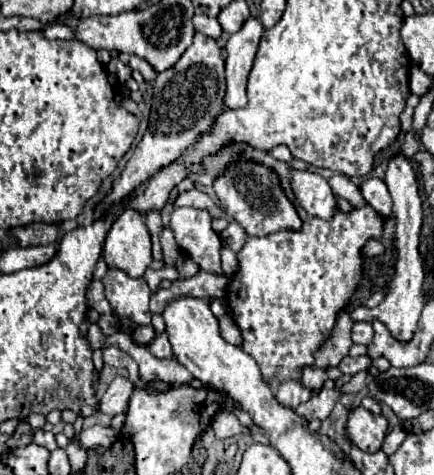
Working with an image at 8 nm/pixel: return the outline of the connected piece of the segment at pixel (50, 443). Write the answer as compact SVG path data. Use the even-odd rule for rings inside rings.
M36 429L36 431L34 431L34 437L32 437L32 441L34 441L36 445L42 445L42 447L46 447L48 451L54 451L54 449L58 449L58 445L56 445L56 439L54 439L54 433L50 433L50 431L44 431L44 429Z

